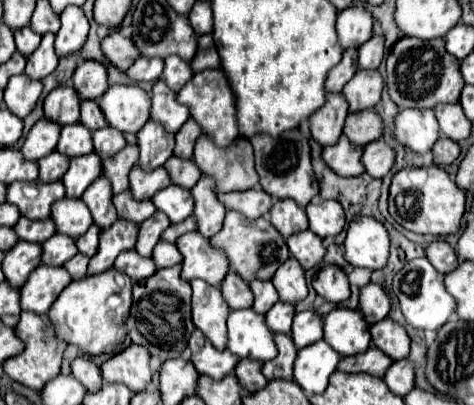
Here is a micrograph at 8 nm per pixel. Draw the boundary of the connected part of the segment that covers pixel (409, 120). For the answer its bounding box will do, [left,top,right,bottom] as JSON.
[394,108,438,152]

